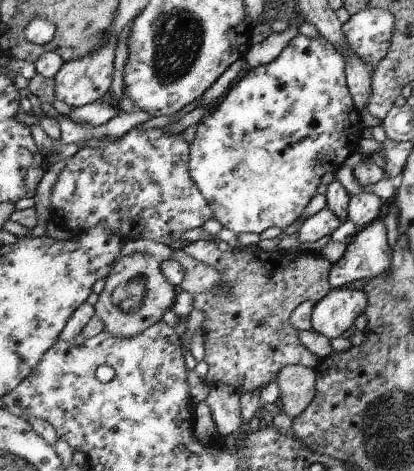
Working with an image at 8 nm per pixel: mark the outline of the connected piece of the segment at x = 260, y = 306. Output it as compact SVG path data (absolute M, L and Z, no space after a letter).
M198 240L186 246L184 252L211 266L220 273L217 290L220 294L207 294L207 292L193 295L193 308L204 310L204 321L199 328L203 335L205 355L202 365L206 368L204 378L207 386L228 385L236 393L256 391L264 388L266 384L276 380L278 371L286 365L301 364L311 369L318 366L320 360L314 356L299 341L299 329L291 323L291 316L295 308L304 301L319 301L330 289L328 275L331 263L321 254L308 251L280 249L263 250L259 245L229 248L220 251L217 240Z

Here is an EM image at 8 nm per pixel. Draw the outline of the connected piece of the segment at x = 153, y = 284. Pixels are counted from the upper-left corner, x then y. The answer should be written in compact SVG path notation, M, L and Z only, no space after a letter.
M133 253L123 256L107 276L106 286L95 303L95 315L104 322L104 331L117 337L131 337L160 322L174 298L174 285L160 272L158 259L148 253Z

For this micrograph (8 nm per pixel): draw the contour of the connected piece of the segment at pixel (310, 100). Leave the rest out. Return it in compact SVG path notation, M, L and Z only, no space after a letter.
M298 33L284 47L284 50L268 64L250 68L249 71L239 80L237 80L222 96L222 101L218 101L218 106L213 108L212 112L206 112L200 119L194 140L190 144L190 160L189 168L192 180L195 181L199 191L203 193L212 212L214 218L223 225L223 228L230 229L237 235L242 232L250 232L250 234L260 234L272 226L286 229L296 221L296 218L302 214L302 210L306 208L306 204L312 200L312 196L316 194L316 188L320 186L320 178L326 172L336 173L336 170L346 164L348 156L354 152L354 144L360 144L362 138L362 126L360 126L360 114L354 116L354 104L347 87L347 76L344 76L344 66L347 66L346 57L322 35L314 38Z

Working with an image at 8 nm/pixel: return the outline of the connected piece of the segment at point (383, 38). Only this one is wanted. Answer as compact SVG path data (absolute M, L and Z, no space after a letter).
M380 7L359 10L341 26L345 43L364 62L375 67L389 51L395 16Z

